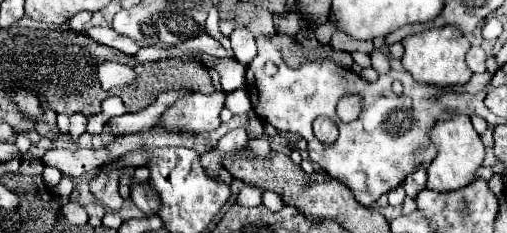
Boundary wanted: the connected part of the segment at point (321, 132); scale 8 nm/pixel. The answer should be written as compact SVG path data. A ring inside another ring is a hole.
M317 117L313 123L313 131L321 143L331 145L337 139L337 125L329 117Z

